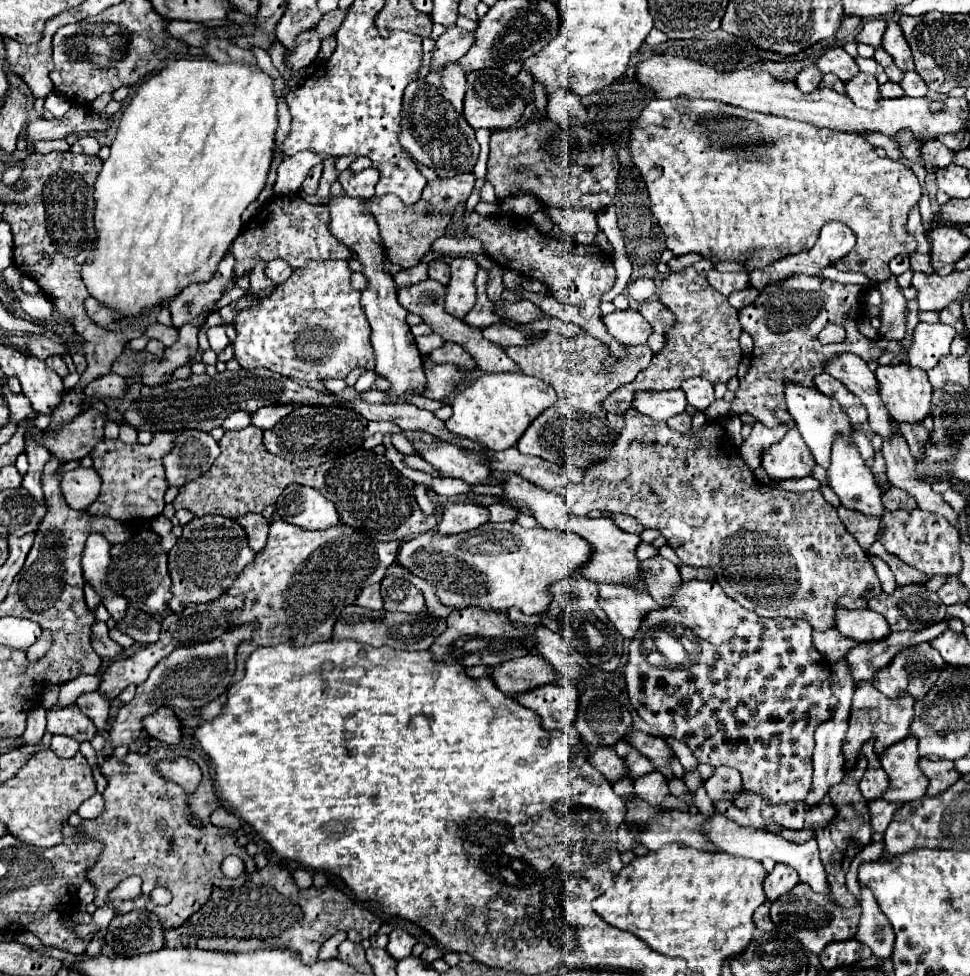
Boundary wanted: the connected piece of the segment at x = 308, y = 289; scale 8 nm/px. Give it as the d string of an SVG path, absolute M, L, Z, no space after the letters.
M310 261L308 269L300 269L300 273L294 271L292 277L286 283L276 285L268 297L254 297L252 307L242 311L234 321L238 331L238 339L234 341L234 359L240 367L266 367L298 381L344 379L356 367L374 371L376 363L370 345L372 329L360 305L360 291L350 285L350 275L352 271L346 261Z

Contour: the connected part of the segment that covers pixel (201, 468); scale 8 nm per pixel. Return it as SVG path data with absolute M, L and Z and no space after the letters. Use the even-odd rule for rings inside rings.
M184 431L178 435L176 447L164 457L166 481L170 485L186 485L206 473L212 461L218 457L220 447L210 433ZM182 447L182 449L180 449Z

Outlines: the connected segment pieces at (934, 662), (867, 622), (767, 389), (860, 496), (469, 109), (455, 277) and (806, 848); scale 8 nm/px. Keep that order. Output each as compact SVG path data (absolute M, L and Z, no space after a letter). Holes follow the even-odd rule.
M920 643L898 653L888 669L880 669L874 687L892 699L900 691L908 691L914 699L924 699L926 685L930 689L942 669L946 669L946 661L942 661L940 653L930 643Z
M860 609L852 613L840 613L836 617L836 629L844 635L854 639L856 643L872 643L882 641L890 635L890 627L880 613L874 613L870 609Z
M790 277L788 281L780 281L780 285L768 285L768 289L764 289L764 293L760 293L752 305L740 309L742 329L754 339L752 365L746 375L740 377L740 385L736 389L736 393L746 395L740 395L740 401L736 399L732 403L726 403L722 399L714 401L704 411L706 419L716 419L724 413L740 413L738 409L746 411L746 407L750 405L744 405L744 399L750 401L748 397L752 397L752 393L758 393L760 411L754 417L762 419L766 427L788 425L792 429L794 419L788 413L784 401L784 385L788 381L804 387L814 387L814 377L824 371L822 365L842 353L854 353L864 361L872 361L878 357L878 351L872 347L870 339L864 337L856 327L864 291L866 289L860 285L836 283L824 277ZM828 323L842 325L848 331L844 345L820 345L818 333Z
M836 441L836 445L832 447L832 465L828 467L828 479L830 479L832 491L840 497L846 509L858 511L868 517L882 517L884 513L884 505L880 501L882 491L876 485L870 473L870 467L866 467L866 463L862 461L856 445L844 445L844 441Z
M482 69L468 75L468 91L464 97L464 117L472 129L490 129L502 131L514 127L526 109L524 99L520 97L520 83L506 75L502 69Z
M452 259L450 269L452 269L452 279L446 293L446 311L458 319L464 319L464 315L476 303L474 279L478 263L472 259Z
M714 813L712 817L708 817L708 823L706 823L706 829L704 829L704 835L724 853L732 853L736 857L750 857L750 859L756 859L756 861L762 861L762 859L774 859L774 861L780 861L780 863L786 863L790 867L794 867L800 875L800 881L802 883L808 883L816 893L824 893L824 895L830 895L828 893L828 881L826 881L826 873L824 873L824 865L820 865L820 857L818 857L818 845L814 839L806 841L806 843L792 843L792 841L786 841L778 835L772 835L764 829L754 829L754 827L742 827L730 819L726 819L724 815L720 813Z

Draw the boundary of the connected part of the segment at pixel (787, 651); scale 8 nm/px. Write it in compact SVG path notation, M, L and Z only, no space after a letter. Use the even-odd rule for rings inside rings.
M688 581L676 589L670 607L648 613L640 633L642 635L636 635L630 643L630 661L624 677L630 705L654 733L684 741L700 763L736 767L742 775L744 791L764 795L764 801L770 805L804 801L812 787L814 731L820 723L832 719L832 711L838 705L830 691L832 669L812 643L812 625L802 619L758 617L730 599L718 583ZM672 625L694 631L700 649L698 663L694 661L690 669L698 671L674 671L648 663L646 657L652 653L652 633Z

